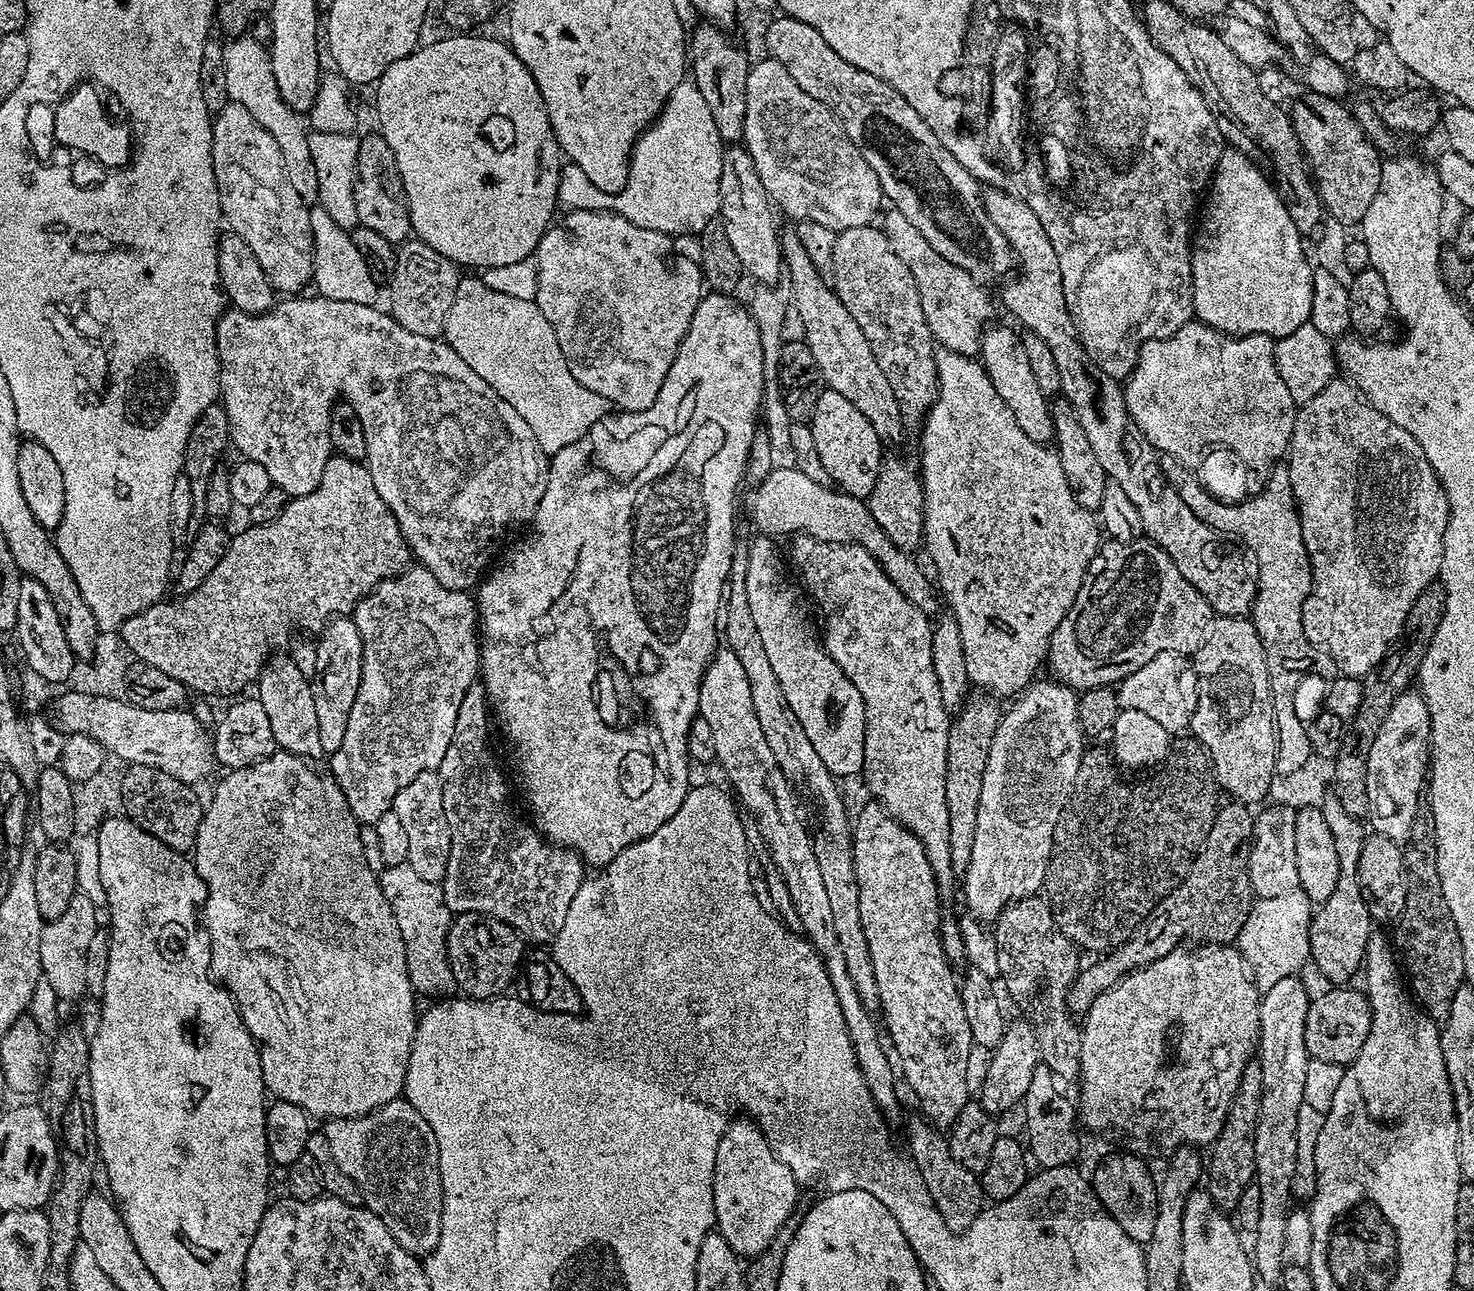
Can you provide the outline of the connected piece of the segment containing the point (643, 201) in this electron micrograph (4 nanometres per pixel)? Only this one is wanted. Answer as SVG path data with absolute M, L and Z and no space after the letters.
M686 78L674 86L660 115L637 140L628 166L628 181L622 191L598 190L577 164L568 162L560 170L556 199L559 207L568 212L617 212L634 222L634 226L663 232L665 236L695 237L717 219L725 147L718 126L714 126L710 106L702 98L702 90Z

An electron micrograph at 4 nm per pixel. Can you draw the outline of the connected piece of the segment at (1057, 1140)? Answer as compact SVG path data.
M1041 1062L1036 1065L1030 1087L1024 1095L1022 1107L1026 1112L1026 1146L1029 1155L1038 1162L1040 1168L1061 1168L1075 1163L1080 1150L1080 1140L1076 1132L1076 1108L1062 1096L1055 1084L1051 1070Z

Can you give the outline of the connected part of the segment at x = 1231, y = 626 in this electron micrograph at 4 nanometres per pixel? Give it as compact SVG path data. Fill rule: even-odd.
M1216 616L1212 626L1204 637L1202 646L1191 657L1192 665L1198 678L1198 706L1192 716L1190 725L1191 735L1195 736L1208 751L1208 759L1212 761L1212 767L1219 787L1229 792L1229 797L1235 801L1254 804L1263 798L1272 788L1272 780L1276 776L1276 715L1272 709L1272 691L1270 690L1270 678L1268 677L1268 663L1264 657L1264 647L1258 638L1258 630L1252 625L1251 619L1242 616Z

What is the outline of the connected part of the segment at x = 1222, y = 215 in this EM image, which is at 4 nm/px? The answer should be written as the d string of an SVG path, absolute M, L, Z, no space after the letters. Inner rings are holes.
M1232 146L1225 147L1210 181L1211 191L1216 191L1212 196L1212 208L1206 209L1207 207L1205 207L1203 209L1203 212L1205 211L1204 221L1198 224L1194 232L1194 247L1192 249L1194 306L1192 307L1192 311L1195 319L1199 320L1200 323L1208 324L1211 328L1224 333L1226 336L1249 336L1257 332L1258 334L1266 334L1273 338L1281 338L1292 334L1294 330L1297 330L1298 327L1308 322L1311 318L1312 275L1314 268L1310 263L1309 253L1308 256L1304 253L1305 241L1294 226L1294 222L1290 222L1290 214L1286 210L1282 198L1276 192L1275 183L1269 179L1266 172L1265 176L1263 170L1246 153L1239 152L1238 149L1232 148Z

